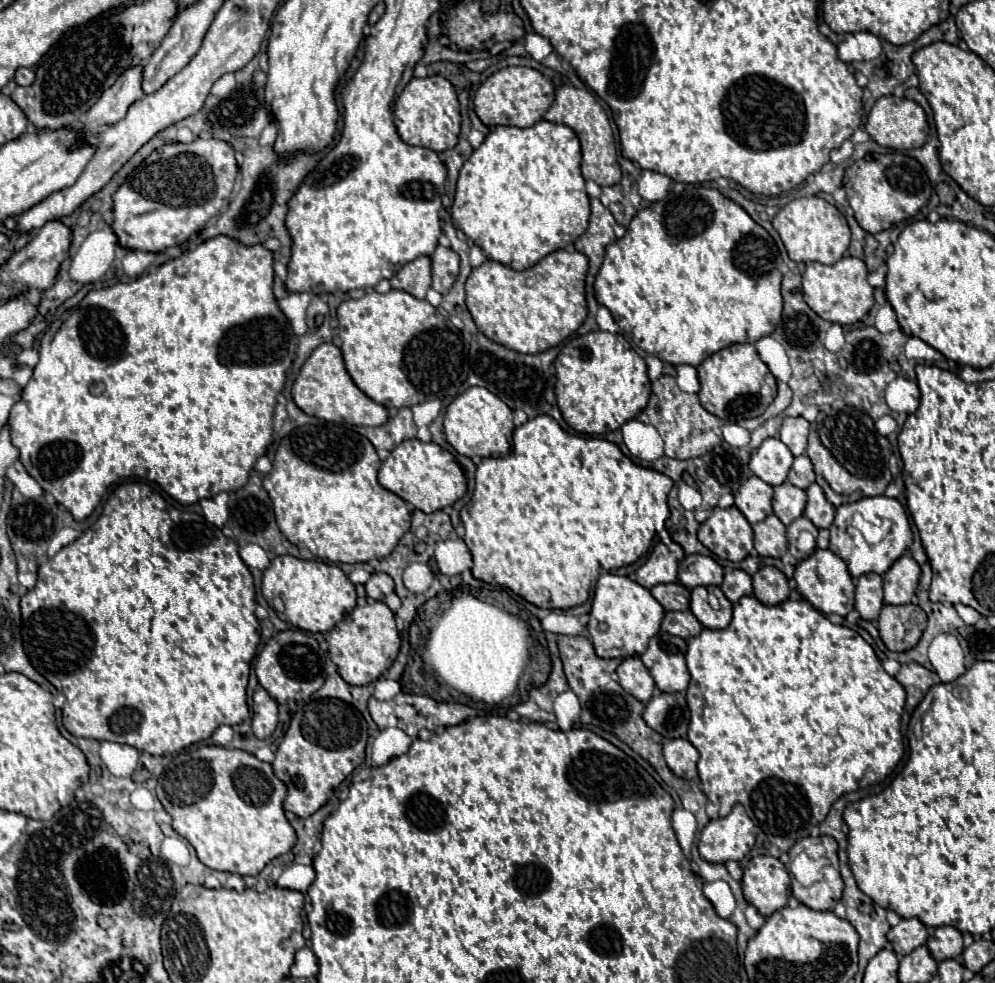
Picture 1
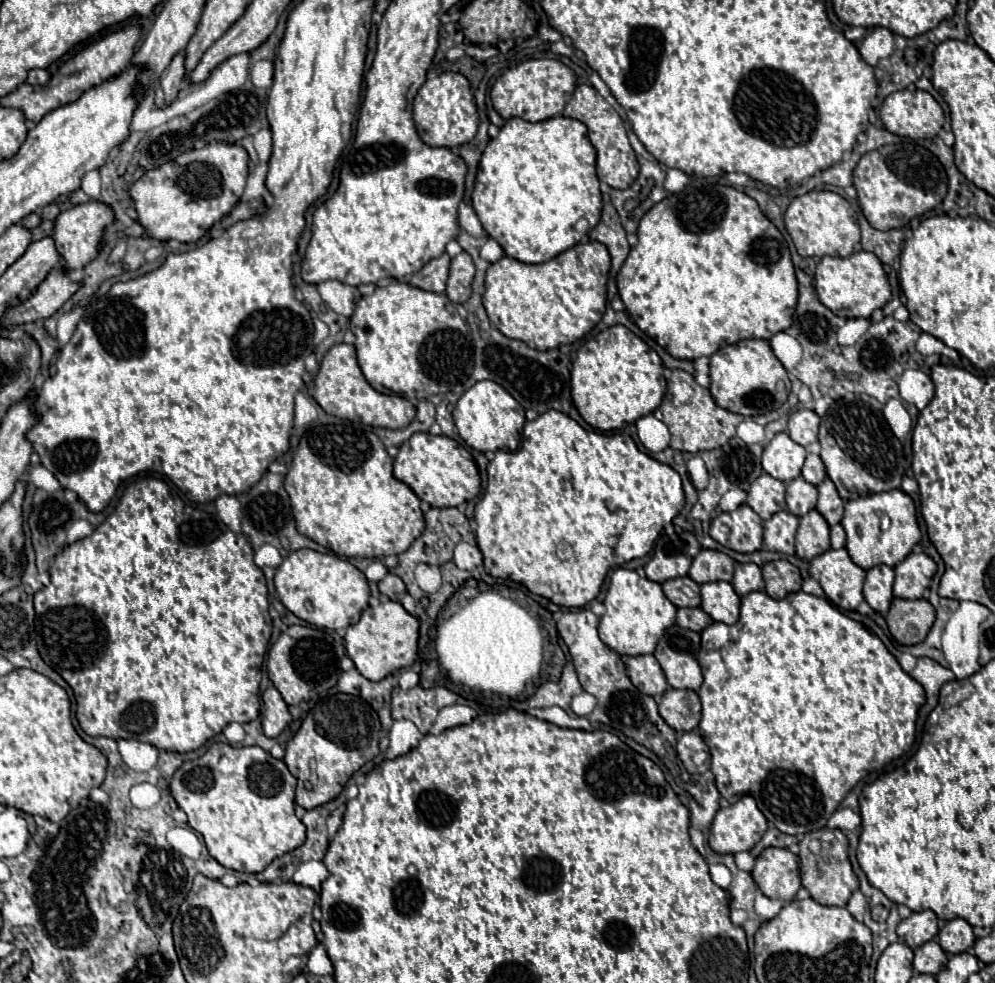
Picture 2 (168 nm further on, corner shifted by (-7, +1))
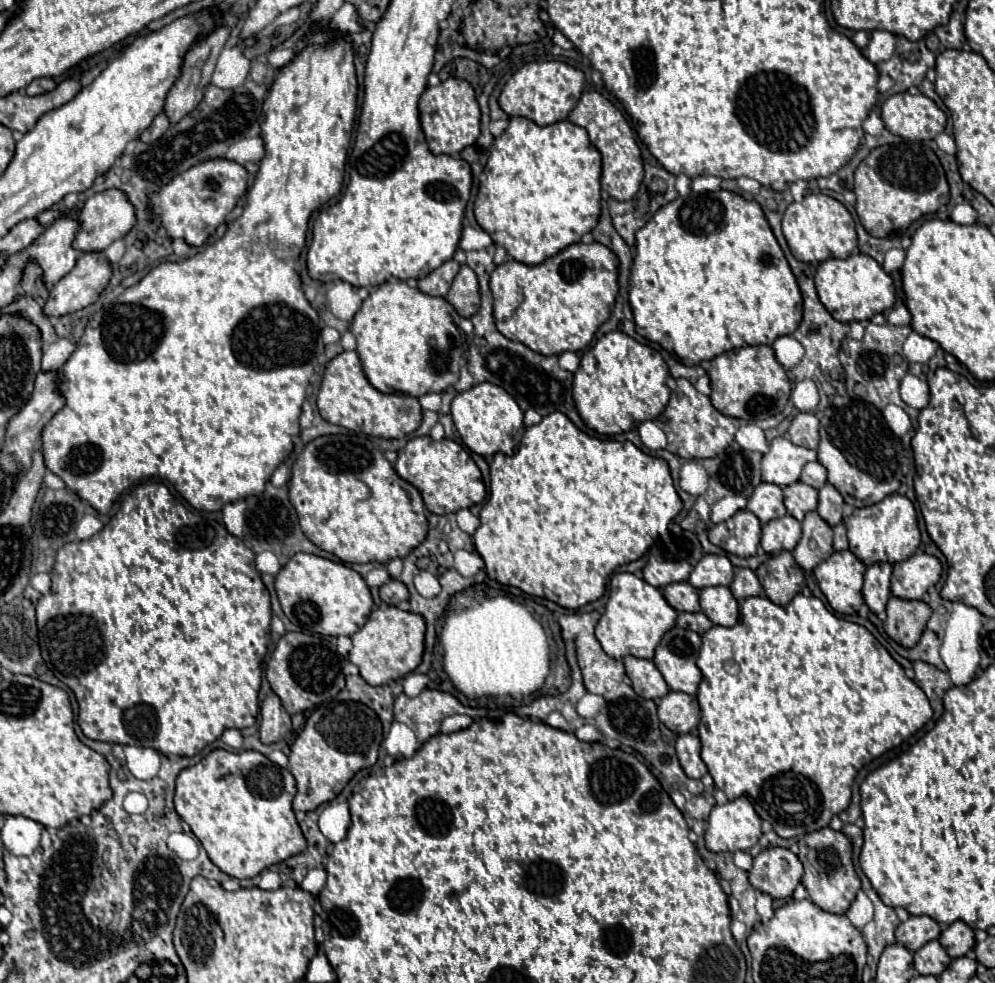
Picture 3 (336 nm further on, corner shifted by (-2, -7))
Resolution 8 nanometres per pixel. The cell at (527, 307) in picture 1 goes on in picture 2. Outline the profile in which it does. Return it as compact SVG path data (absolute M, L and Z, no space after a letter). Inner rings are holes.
M580 242L544 264L522 264L500 258L486 272L482 304L494 328L504 336L522 340L534 350L572 344L590 332L606 310L606 276L610 256L600 242Z

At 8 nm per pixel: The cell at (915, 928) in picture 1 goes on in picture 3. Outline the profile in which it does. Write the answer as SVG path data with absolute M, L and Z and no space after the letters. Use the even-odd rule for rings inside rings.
M911 916L907 922L901 922L895 930L897 942L907 950L915 952L931 940L937 940L941 934L939 924L929 916Z

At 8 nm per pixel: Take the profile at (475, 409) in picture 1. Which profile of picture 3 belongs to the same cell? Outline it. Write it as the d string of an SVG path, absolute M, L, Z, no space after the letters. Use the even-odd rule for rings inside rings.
M483 382L455 396L451 402L453 422L465 446L481 456L493 456L497 452L513 454L515 452L515 432L523 426L523 412L515 398L505 392L501 386Z

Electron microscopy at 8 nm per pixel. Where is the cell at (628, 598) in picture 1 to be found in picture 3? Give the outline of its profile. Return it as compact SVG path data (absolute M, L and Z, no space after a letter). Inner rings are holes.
M617 572L611 578L609 602L595 628L595 636L611 658L621 660L625 656L637 656L651 660L659 640L667 630L675 626L675 620L677 620L677 610L669 606L659 588L647 584L643 578L637 578L635 574Z

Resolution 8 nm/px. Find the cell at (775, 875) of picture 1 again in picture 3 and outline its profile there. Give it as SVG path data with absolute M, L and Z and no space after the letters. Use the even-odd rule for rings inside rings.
M779 846L759 852L753 860L753 868L749 870L749 882L775 900L791 898L795 886L801 882L801 876L803 864L799 862L797 854Z

